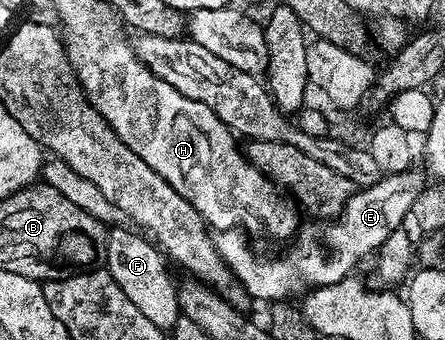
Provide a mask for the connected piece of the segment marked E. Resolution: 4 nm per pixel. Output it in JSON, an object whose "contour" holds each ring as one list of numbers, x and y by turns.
{"contour":[[411,167,403,173,391,173,383,176,378,185,359,188,352,199,348,199,337,218,331,220,327,224,330,226,323,231,322,245,326,248,326,253,322,250,317,235,306,227,299,228,289,246,291,249,283,257,262,258,260,254,253,253,246,246,247,234,237,229,221,230,214,237,214,245,226,266,233,271,234,278,250,292,255,302,273,303,294,299,294,296,297,298,311,289,335,285,351,276,355,272,354,268,373,249,380,248,401,227,402,220,410,217,412,203,416,203,428,185,427,174,419,169]]}

